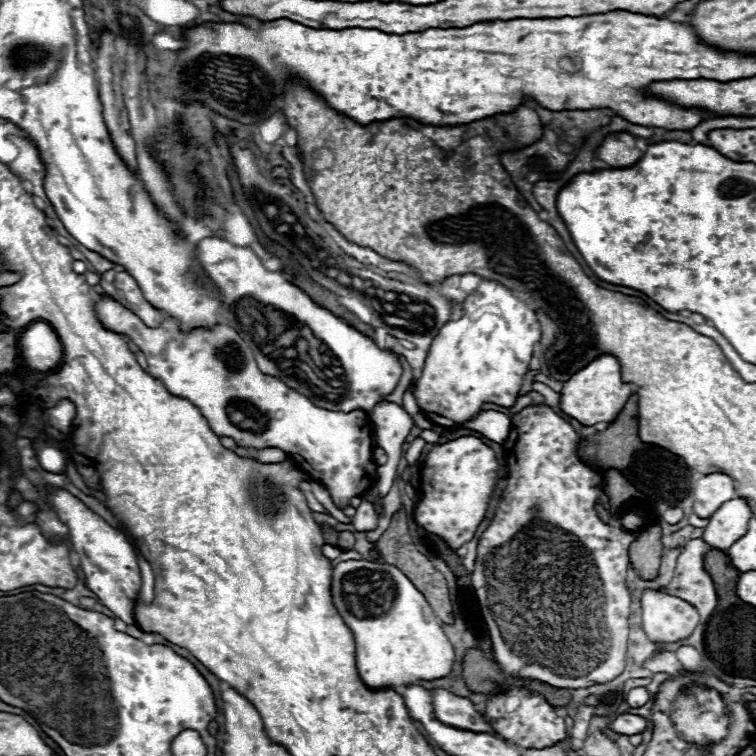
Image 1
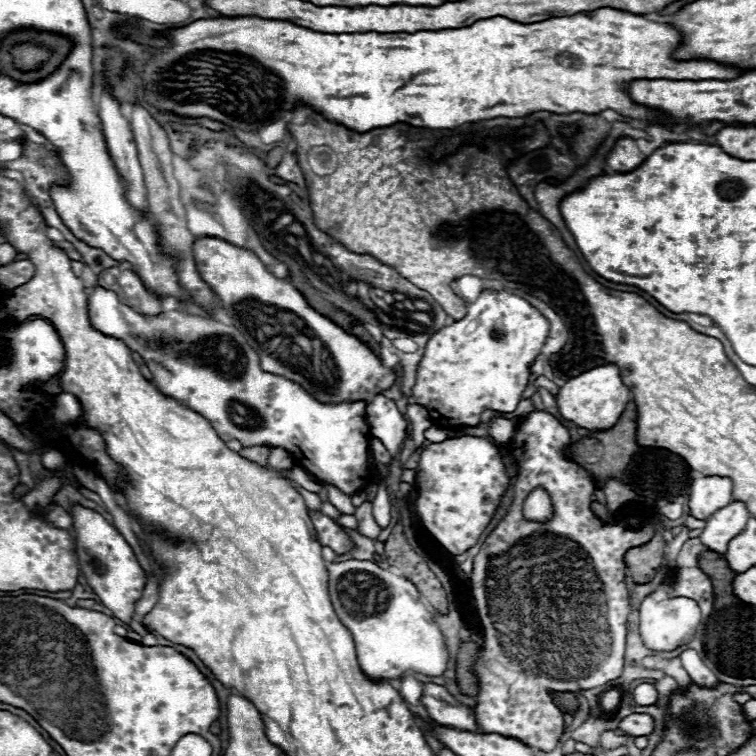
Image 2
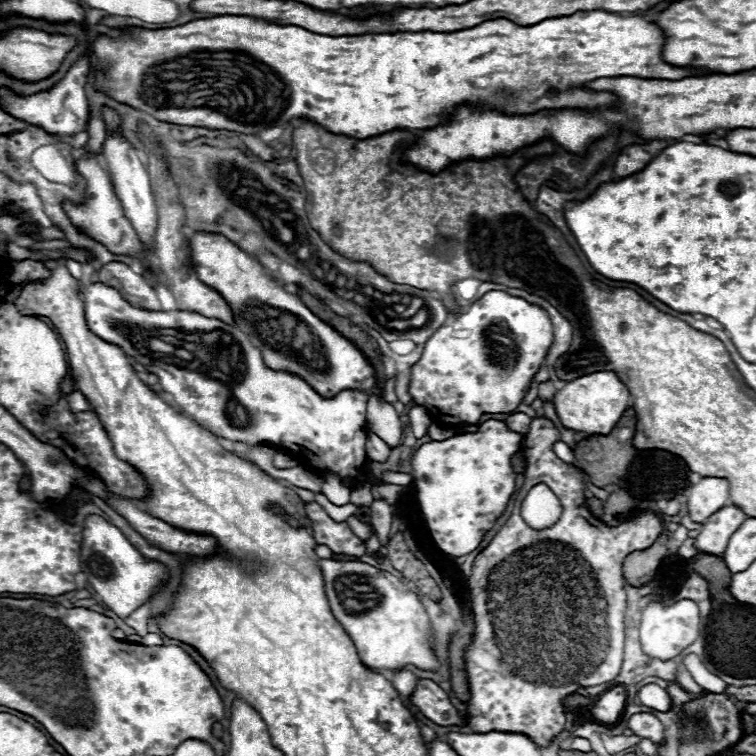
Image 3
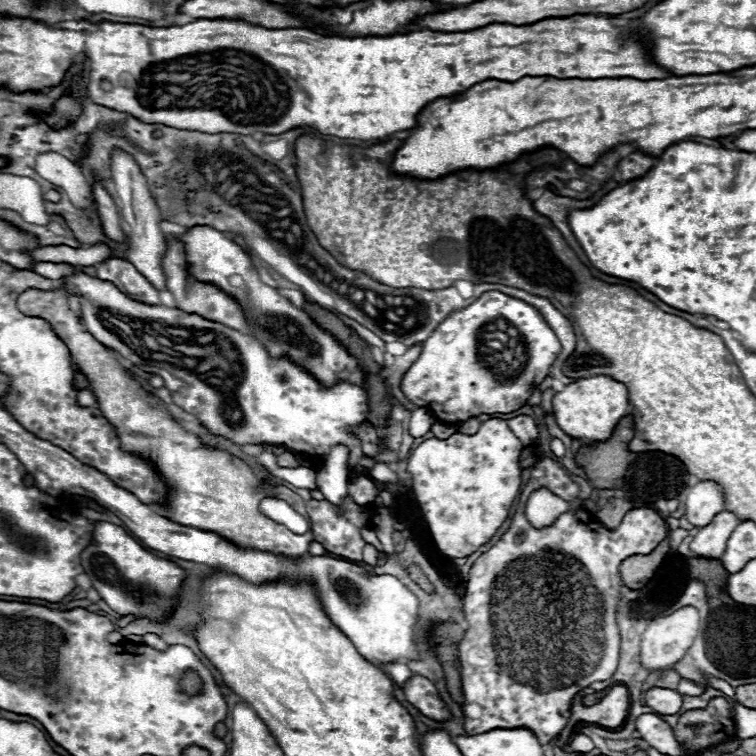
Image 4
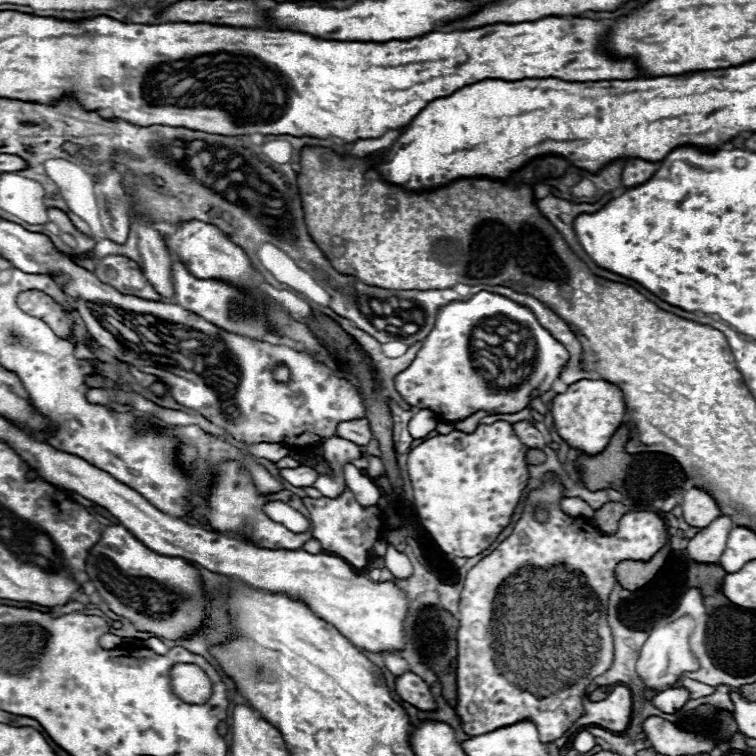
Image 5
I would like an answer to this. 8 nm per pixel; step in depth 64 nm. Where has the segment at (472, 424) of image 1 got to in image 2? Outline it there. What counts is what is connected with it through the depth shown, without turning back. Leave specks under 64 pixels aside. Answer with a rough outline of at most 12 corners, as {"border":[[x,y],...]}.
{"border":[[490,418],[488,434],[502,444],[514,434],[514,424],[508,418]]}

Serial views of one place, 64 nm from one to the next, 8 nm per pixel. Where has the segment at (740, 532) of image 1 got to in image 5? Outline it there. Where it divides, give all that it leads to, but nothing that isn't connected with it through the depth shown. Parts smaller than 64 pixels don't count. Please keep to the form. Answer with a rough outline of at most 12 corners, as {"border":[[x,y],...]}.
{"border":[[718,516],[686,546],[696,562],[716,564],[734,522]]}

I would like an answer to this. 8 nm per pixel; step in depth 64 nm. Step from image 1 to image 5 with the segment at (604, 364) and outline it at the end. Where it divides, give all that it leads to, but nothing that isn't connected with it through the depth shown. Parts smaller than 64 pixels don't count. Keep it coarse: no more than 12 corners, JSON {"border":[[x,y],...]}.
{"border":[[606,380],[554,396],[558,434],[588,454],[604,450],[626,412]]}

